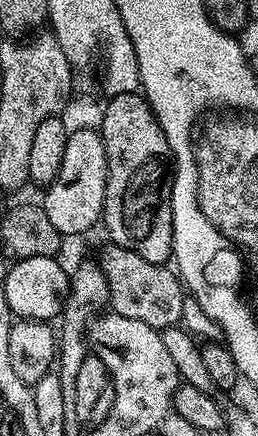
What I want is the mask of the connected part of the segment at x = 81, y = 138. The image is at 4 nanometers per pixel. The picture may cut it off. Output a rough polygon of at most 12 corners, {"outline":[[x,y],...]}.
{"outline":[[99,130],[68,133],[43,192],[61,236],[101,222],[108,162]]}

